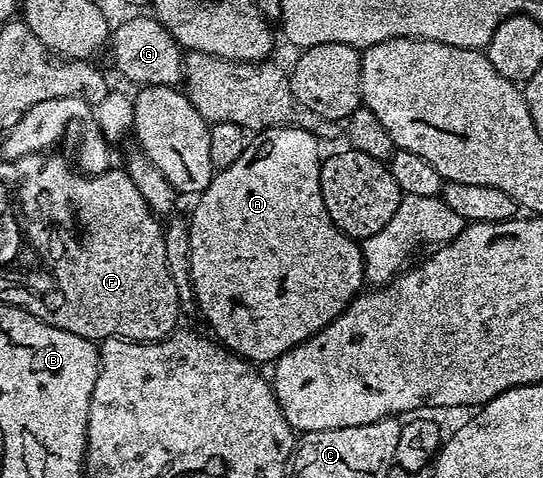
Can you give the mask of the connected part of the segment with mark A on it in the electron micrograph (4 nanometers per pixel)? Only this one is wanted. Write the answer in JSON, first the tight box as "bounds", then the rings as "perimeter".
{"bounds":[189,126,365,364],"perimeter":[[[274,126],[268,130],[258,131],[258,133],[248,141],[245,152],[241,152],[241,156],[237,156],[237,161],[233,164],[229,164],[229,168],[225,168],[224,170],[211,175],[209,188],[205,188],[203,193],[198,195],[196,202],[199,203],[196,204],[195,211],[193,211],[192,214],[189,214],[189,225],[191,228],[191,286],[195,289],[195,304],[198,313],[203,313],[204,320],[211,325],[212,332],[210,331],[210,333],[214,335],[222,345],[226,346],[228,350],[232,350],[233,353],[238,354],[240,358],[246,358],[247,361],[252,364],[263,364],[259,362],[267,362],[267,364],[274,363],[276,358],[279,358],[285,352],[289,352],[297,344],[309,340],[317,332],[321,332],[321,328],[325,328],[334,320],[334,318],[341,316],[343,309],[345,309],[347,305],[360,294],[365,286],[365,279],[363,277],[362,245],[360,245],[356,239],[350,238],[345,232],[341,232],[341,228],[337,228],[337,224],[333,224],[333,220],[325,208],[325,200],[321,196],[321,176],[319,175],[321,153],[319,154],[319,146],[321,146],[320,139],[316,138],[314,134],[310,134],[309,131],[301,129],[300,126]]]}

